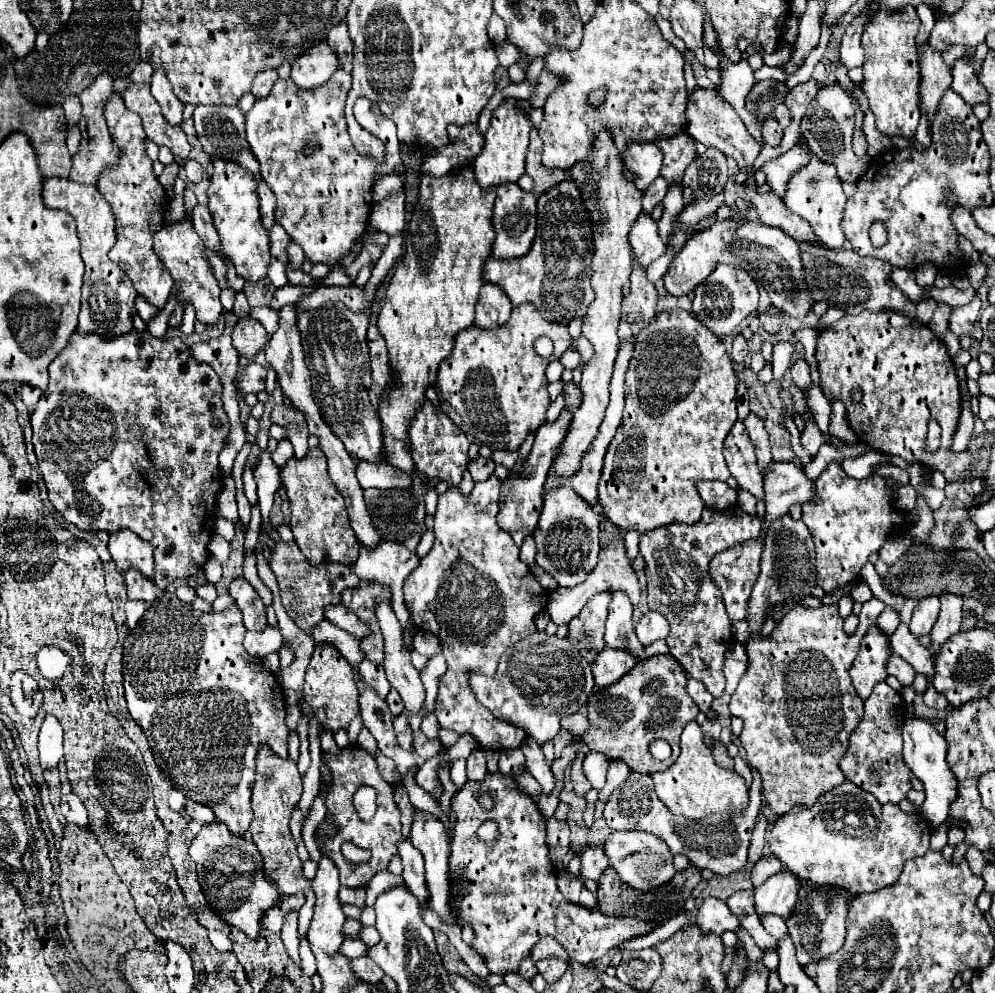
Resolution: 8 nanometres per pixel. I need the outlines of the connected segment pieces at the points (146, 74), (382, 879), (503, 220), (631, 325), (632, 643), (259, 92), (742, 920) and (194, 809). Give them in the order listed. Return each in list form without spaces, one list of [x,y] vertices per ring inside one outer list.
[[[139,63],[135,67],[135,71],[131,73],[131,81],[133,83],[149,83],[151,81],[151,73],[153,73],[153,67],[147,65],[147,63]]]
[[[389,871],[377,873],[377,875],[373,877],[373,881],[367,885],[367,899],[365,899],[365,905],[367,905],[367,907],[373,907],[377,895],[383,893],[385,889],[397,885],[397,883],[403,883],[401,875],[393,875],[393,873],[389,873]]]
[[[505,183],[497,189],[497,199],[493,207],[493,219],[495,225],[495,243],[491,257],[495,259],[517,259],[523,257],[535,239],[537,231],[537,197],[533,193],[525,193],[515,183]]]
[[[633,261],[631,273],[631,293],[623,299],[621,305],[621,325],[619,325],[619,341],[633,339],[649,321],[655,317],[657,305],[657,291],[647,281],[645,269]]]
[[[613,591],[611,603],[609,603],[609,617],[607,617],[607,631],[605,631],[605,643],[609,647],[625,649],[633,653],[635,657],[643,657],[643,645],[635,637],[635,629],[631,623],[633,605],[625,593]]]
[[[263,71],[263,73],[259,73],[259,77],[255,77],[251,93],[253,93],[257,99],[259,99],[259,97],[265,97],[265,95],[269,95],[269,91],[273,89],[275,81],[277,81],[277,71]]]
[[[741,890],[733,893],[726,903],[731,912],[738,918],[740,926],[745,927],[755,943],[765,951],[773,949],[777,951],[777,939],[773,939],[761,925],[759,916],[754,909],[754,890]]]
[[[187,801],[187,805],[185,805],[185,813],[187,813],[191,819],[201,821],[201,823],[211,823],[211,821],[215,821],[213,811],[211,811],[209,807],[205,807],[205,805],[195,803],[195,801]]]

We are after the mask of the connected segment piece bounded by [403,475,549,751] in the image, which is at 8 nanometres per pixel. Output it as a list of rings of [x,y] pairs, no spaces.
[[[493,475],[477,483],[471,495],[449,487],[439,495],[435,513],[435,543],[421,565],[405,579],[405,607],[417,629],[435,633],[443,643],[447,673],[441,677],[435,717],[441,727],[459,735],[469,733],[481,747],[515,749],[527,737],[525,729],[499,721],[471,693],[469,673],[493,675],[507,647],[535,631],[535,615],[545,609],[549,591],[539,585],[519,559],[519,547],[497,525],[501,481]]]

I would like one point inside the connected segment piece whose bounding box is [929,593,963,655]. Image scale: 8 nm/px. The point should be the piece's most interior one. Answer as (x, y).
(949, 621)

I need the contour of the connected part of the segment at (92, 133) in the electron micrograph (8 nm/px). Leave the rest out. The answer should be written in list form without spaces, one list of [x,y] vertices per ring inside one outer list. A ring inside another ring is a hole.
[[[103,73],[95,79],[95,83],[91,87],[87,87],[79,101],[81,101],[81,117],[79,117],[79,129],[81,129],[81,147],[79,151],[73,155],[73,169],[71,169],[71,181],[75,183],[87,183],[87,185],[95,185],[99,175],[101,175],[101,169],[103,167],[111,167],[115,165],[115,161],[119,159],[119,151],[109,135],[109,129],[107,129],[107,123],[105,123],[105,117],[103,117],[103,101],[109,99],[113,95],[113,79],[109,77],[109,73]]]

